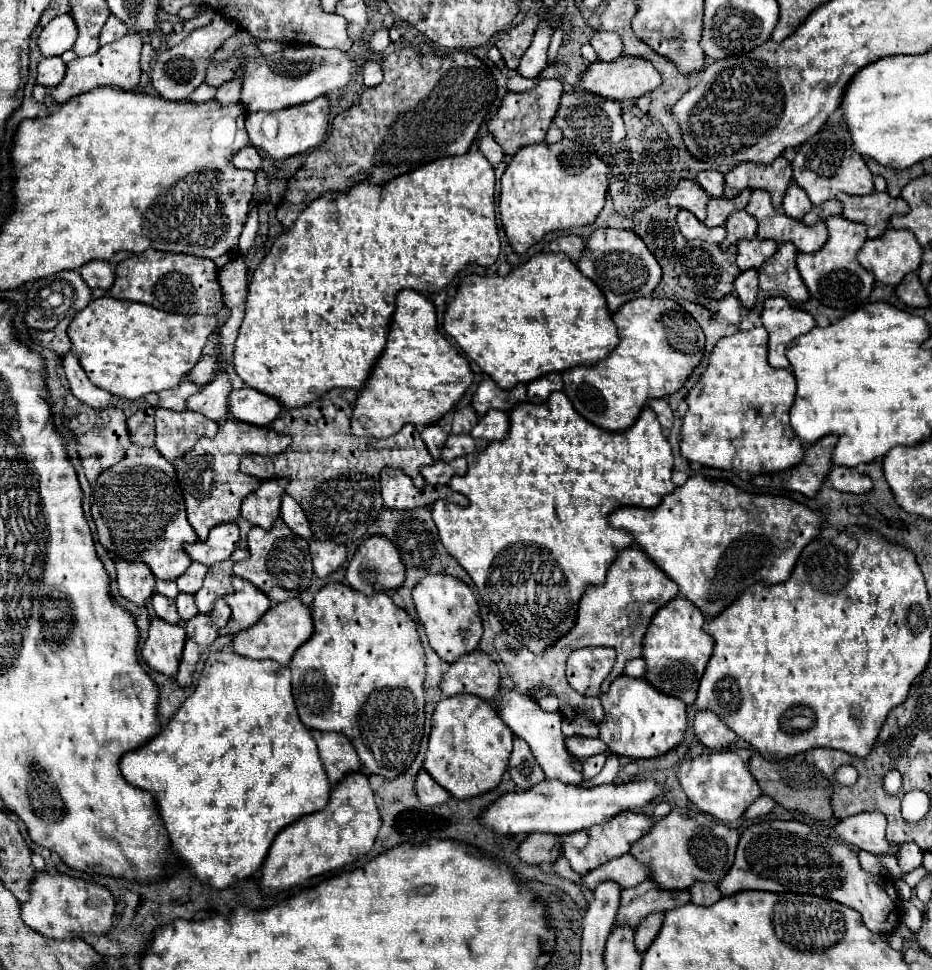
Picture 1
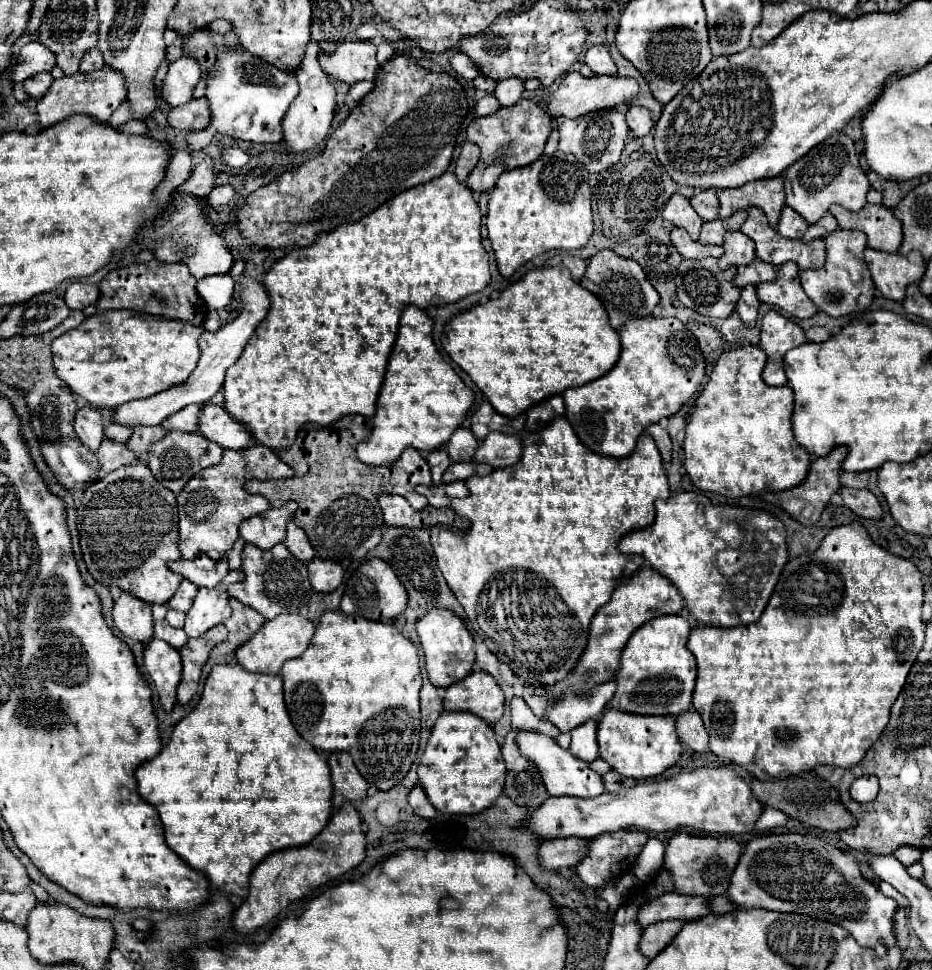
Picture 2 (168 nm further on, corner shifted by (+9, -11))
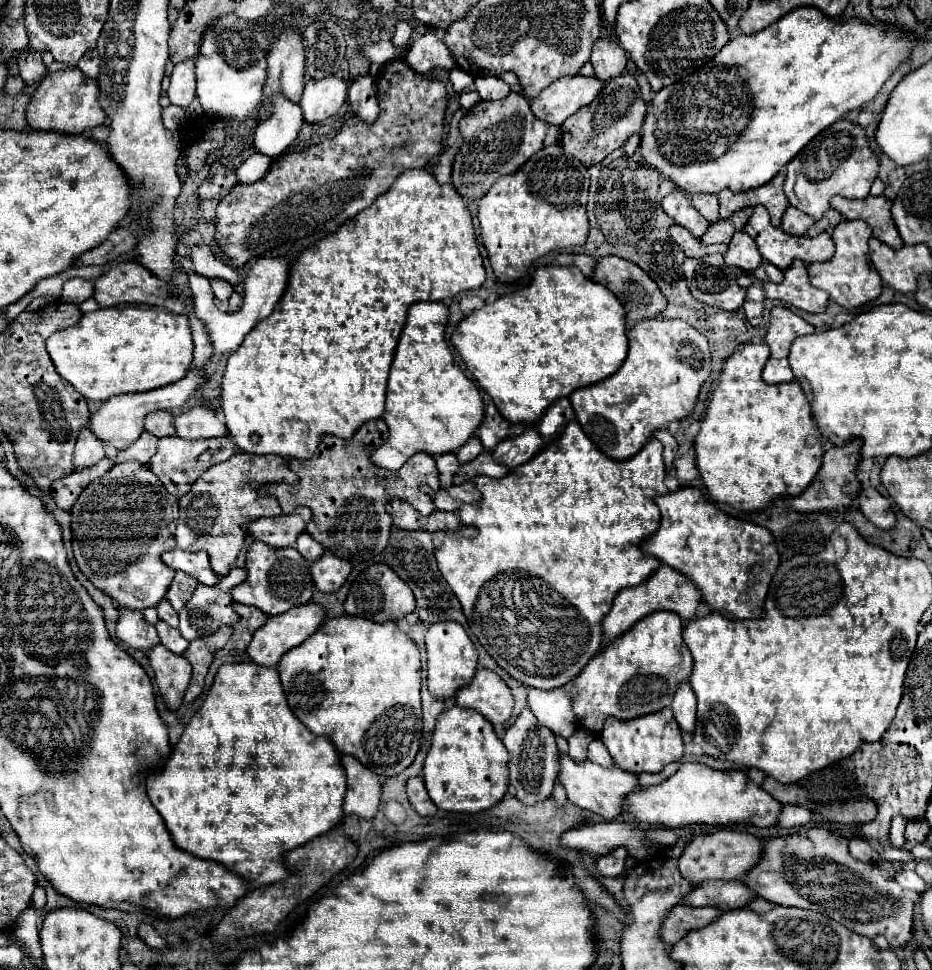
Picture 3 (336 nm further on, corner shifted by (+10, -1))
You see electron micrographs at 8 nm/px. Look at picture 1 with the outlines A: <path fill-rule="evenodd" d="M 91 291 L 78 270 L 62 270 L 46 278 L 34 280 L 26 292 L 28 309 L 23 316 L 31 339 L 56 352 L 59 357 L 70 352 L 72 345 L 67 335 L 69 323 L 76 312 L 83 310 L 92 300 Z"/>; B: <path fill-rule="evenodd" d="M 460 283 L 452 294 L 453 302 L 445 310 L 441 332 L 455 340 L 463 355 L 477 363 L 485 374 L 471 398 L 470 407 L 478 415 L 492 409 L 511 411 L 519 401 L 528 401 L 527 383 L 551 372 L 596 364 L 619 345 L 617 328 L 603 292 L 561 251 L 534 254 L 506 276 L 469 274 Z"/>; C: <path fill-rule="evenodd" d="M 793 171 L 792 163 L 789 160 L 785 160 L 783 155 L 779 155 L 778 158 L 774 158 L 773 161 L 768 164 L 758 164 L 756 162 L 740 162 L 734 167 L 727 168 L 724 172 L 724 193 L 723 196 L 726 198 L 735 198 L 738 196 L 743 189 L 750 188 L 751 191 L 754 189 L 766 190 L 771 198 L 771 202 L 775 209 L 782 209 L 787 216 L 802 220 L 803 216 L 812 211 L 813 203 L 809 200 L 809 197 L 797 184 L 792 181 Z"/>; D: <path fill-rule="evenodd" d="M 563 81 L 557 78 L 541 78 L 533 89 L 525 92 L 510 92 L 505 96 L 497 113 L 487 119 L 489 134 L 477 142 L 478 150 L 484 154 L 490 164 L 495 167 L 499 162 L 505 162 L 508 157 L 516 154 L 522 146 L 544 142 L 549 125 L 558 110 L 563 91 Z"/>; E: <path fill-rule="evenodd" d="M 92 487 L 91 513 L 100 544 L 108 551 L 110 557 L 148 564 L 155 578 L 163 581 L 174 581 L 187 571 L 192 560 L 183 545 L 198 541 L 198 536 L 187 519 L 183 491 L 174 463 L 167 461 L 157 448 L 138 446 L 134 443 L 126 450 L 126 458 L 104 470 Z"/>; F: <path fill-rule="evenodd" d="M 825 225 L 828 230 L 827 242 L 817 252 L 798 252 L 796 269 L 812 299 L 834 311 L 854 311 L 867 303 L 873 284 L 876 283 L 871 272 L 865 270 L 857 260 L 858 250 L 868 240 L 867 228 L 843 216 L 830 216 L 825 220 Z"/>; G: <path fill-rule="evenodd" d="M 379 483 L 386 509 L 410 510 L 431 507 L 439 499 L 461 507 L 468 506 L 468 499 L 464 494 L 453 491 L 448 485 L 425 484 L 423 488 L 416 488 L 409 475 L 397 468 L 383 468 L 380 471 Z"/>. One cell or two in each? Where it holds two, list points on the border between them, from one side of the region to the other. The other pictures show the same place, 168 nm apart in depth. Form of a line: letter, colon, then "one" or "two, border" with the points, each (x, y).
A: two, border (71, 317), (65, 317), (51, 329), (28, 329)
B: two, border (485, 375), (489, 375), (504, 388), (511, 387), (517, 382), (525, 385)
C: two, border (792, 181), (786, 187), (781, 207)
D: two, border (490, 132), (499, 145), (507, 157)
E: one
F: one
G: one

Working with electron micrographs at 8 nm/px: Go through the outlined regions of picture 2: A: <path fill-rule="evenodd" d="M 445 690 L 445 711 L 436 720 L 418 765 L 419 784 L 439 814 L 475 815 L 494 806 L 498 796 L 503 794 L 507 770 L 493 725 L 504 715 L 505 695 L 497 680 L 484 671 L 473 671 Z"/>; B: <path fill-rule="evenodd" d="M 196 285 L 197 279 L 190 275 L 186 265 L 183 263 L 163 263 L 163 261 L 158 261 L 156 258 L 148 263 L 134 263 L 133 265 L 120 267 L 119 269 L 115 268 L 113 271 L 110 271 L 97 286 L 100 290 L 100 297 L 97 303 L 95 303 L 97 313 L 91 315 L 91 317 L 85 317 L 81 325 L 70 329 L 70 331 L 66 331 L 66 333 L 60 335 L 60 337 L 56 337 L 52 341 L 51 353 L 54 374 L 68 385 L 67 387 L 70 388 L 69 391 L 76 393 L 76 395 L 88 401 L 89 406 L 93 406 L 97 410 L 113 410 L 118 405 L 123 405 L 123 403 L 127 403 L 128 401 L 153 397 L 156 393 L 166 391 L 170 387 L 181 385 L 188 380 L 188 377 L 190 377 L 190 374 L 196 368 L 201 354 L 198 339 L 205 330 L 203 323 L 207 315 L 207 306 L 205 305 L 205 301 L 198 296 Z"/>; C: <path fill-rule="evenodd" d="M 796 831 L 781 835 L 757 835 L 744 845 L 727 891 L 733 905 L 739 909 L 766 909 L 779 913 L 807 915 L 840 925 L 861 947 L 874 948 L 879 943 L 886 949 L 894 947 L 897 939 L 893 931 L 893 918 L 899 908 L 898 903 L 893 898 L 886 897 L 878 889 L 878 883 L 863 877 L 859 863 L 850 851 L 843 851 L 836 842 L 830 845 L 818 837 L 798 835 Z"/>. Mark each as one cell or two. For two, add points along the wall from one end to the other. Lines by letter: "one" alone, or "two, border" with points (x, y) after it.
A: two, border (445, 710), (471, 712), (492, 726)
B: two, border (97, 312), (109, 309), (129, 309), (202, 325)
C: one

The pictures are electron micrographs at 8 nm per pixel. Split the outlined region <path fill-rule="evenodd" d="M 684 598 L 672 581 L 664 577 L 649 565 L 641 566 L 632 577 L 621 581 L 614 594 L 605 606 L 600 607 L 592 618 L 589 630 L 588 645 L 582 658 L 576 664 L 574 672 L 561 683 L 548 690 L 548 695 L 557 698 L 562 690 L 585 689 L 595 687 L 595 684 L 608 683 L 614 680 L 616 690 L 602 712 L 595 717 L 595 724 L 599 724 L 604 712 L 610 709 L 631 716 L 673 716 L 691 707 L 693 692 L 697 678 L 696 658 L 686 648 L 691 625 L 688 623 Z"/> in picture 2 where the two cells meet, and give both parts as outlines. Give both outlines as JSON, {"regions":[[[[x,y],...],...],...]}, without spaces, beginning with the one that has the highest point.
{"regions":[[[[646,564],[641,566],[636,574],[632,574],[632,577],[621,581],[610,601],[598,609],[590,625],[588,645],[582,658],[576,664],[574,672],[566,680],[556,683],[555,687],[549,689],[548,695],[557,698],[562,690],[589,690],[595,687],[595,684],[600,685],[613,680],[620,666],[622,650],[639,627],[654,617],[684,614],[686,608],[682,594],[670,579],[664,577],[652,566]]],[[[684,614],[661,615],[650,619],[632,634],[622,650],[620,666],[613,678],[616,684],[614,696],[595,717],[595,724],[599,724],[604,712],[610,709],[631,713],[631,716],[673,716],[675,718],[682,713],[682,710],[691,707],[697,678],[697,664],[694,655],[686,648],[691,633],[691,625],[688,622]]]]}

